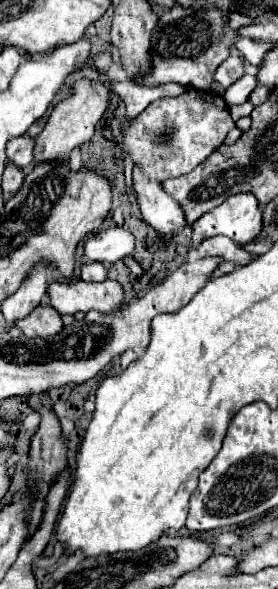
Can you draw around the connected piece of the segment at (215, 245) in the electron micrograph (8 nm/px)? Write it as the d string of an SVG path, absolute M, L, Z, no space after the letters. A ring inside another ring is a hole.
M214 236L214 238L208 238L208 240L204 240L198 248L196 248L196 252L198 252L198 256L218 256L218 258L222 258L222 260L226 260L226 262L232 262L232 264L236 264L236 266L246 266L250 260L252 260L252 256L242 248L242 246L238 246L236 242L232 242L230 238L226 238L226 236Z

